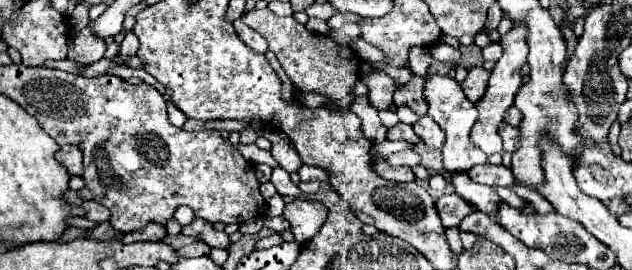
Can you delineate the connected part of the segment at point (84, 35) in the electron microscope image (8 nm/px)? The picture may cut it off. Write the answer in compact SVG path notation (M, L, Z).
M82 29L70 35L68 39L68 59L76 61L80 65L90 65L94 61L100 61L106 51L106 43L92 35L90 29Z

